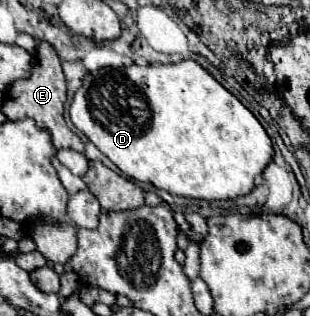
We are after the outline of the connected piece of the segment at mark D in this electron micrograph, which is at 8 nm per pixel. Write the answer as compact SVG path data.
M193 59L169 65L131 65L87 73L81 89L71 101L69 117L73 125L127 177L149 181L157 189L165 189L179 197L219 201L247 195L265 165L273 159L273 145L263 125L235 95L221 87L215 77Z

